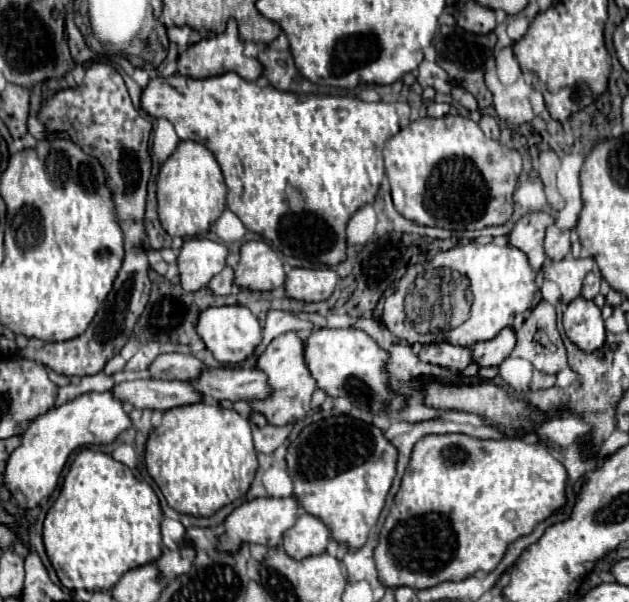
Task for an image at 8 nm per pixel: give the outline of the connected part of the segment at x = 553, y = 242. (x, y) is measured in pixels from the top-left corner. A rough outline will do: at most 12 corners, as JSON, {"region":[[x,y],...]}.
{"region":[[547,227],[545,253],[559,261],[571,249],[569,231]]}

